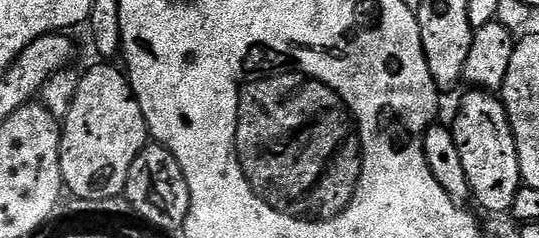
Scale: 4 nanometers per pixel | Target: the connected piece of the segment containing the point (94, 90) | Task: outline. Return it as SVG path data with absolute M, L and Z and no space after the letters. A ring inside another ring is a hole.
M112 62L98 64L78 78L75 101L63 116L61 168L65 191L74 200L103 201L120 196L131 164L151 139L128 74Z

